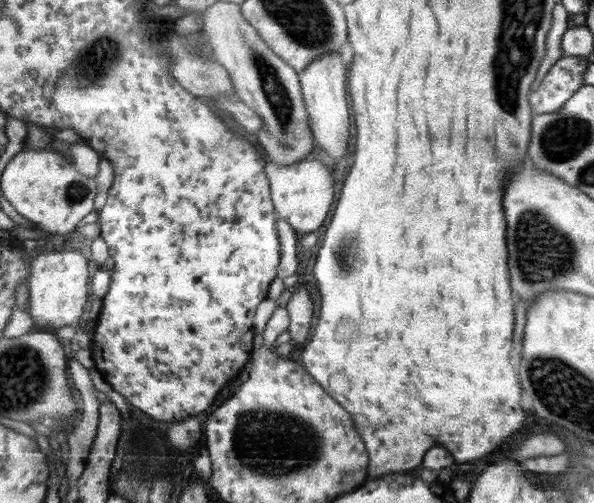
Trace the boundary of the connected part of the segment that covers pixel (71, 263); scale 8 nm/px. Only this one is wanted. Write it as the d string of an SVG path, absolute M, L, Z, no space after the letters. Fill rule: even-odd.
M74 246L64 252L47 252L33 257L29 264L29 305L27 313L39 326L62 326L78 325L79 318L83 314L83 308L91 296L89 264L85 257Z

